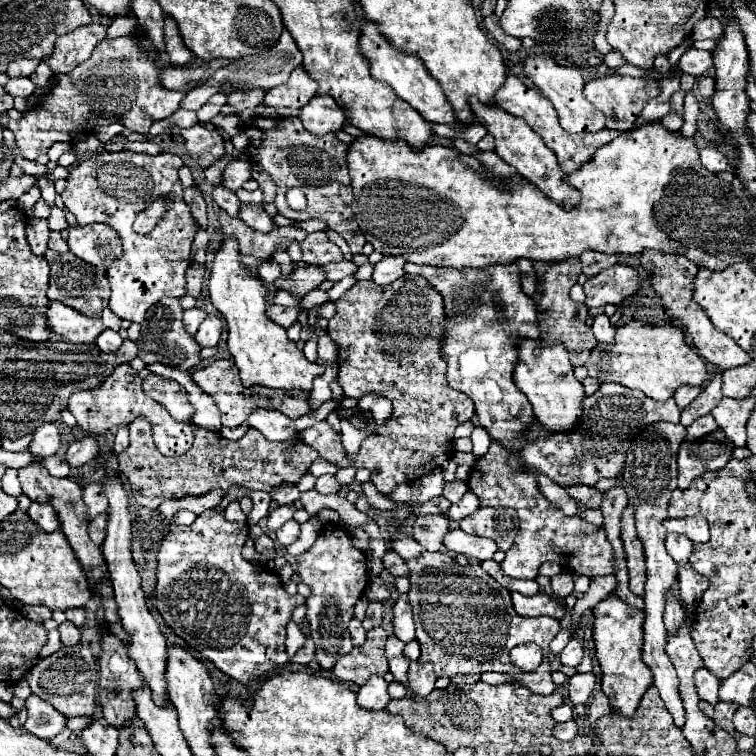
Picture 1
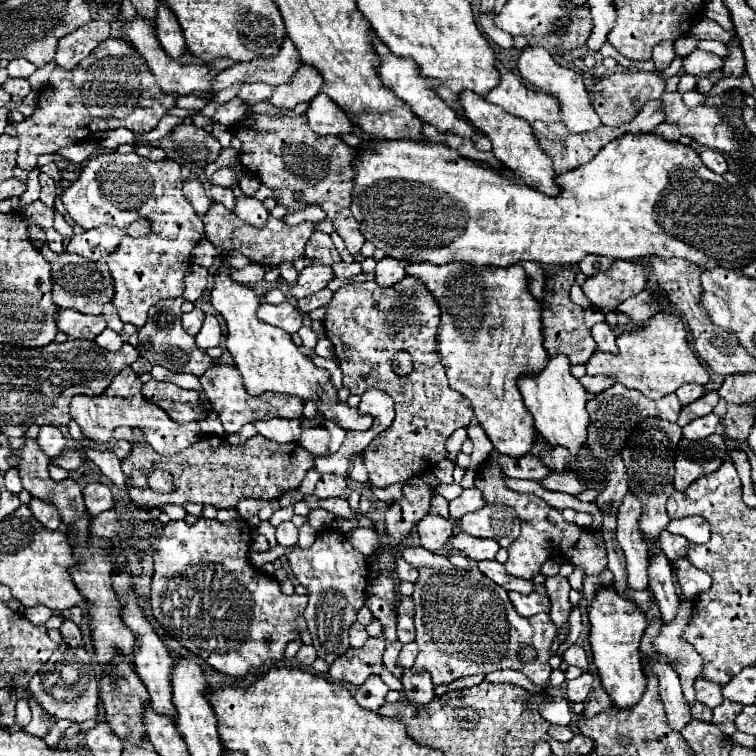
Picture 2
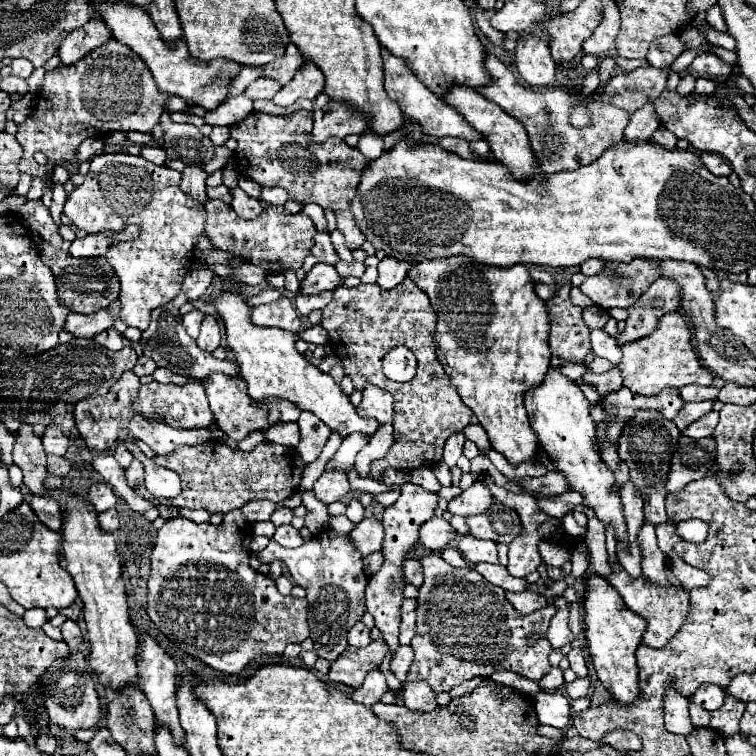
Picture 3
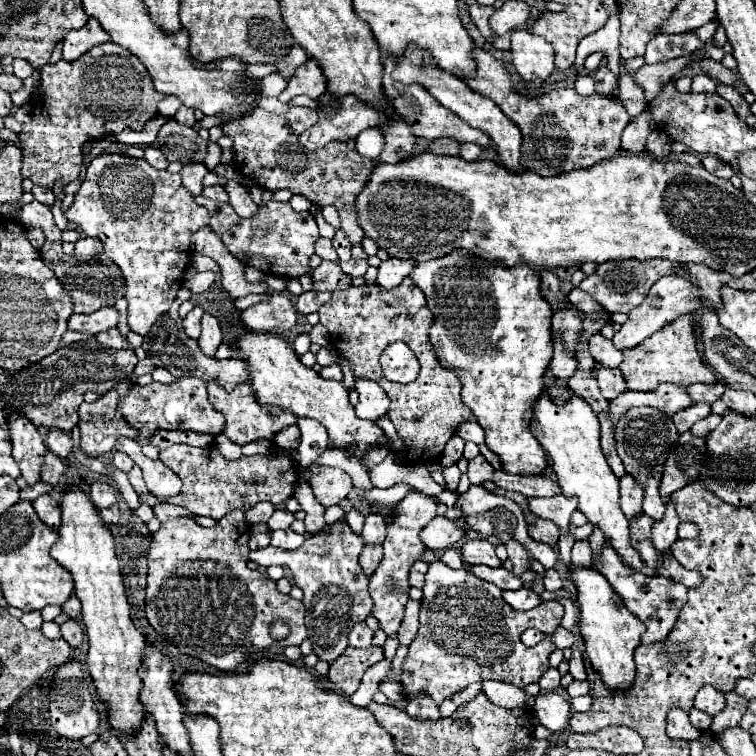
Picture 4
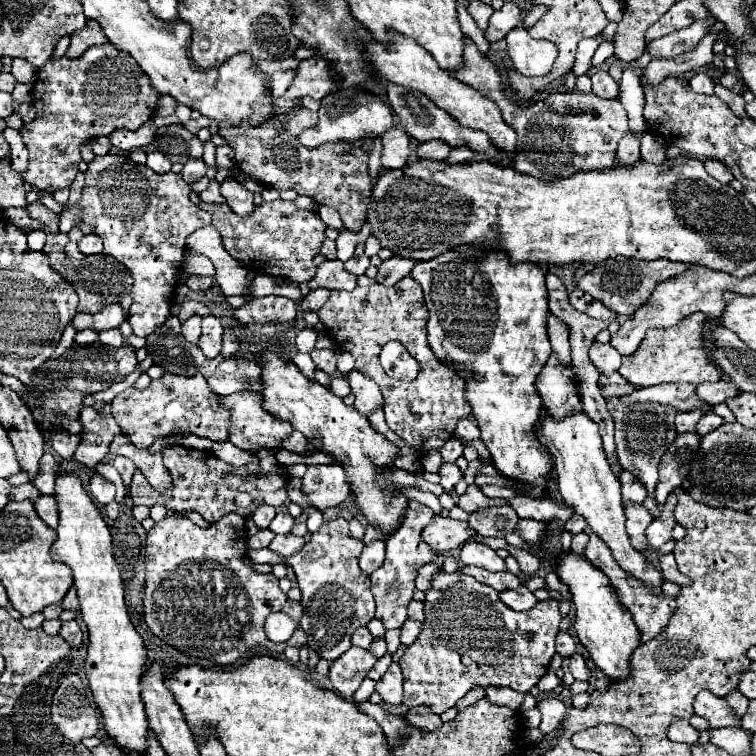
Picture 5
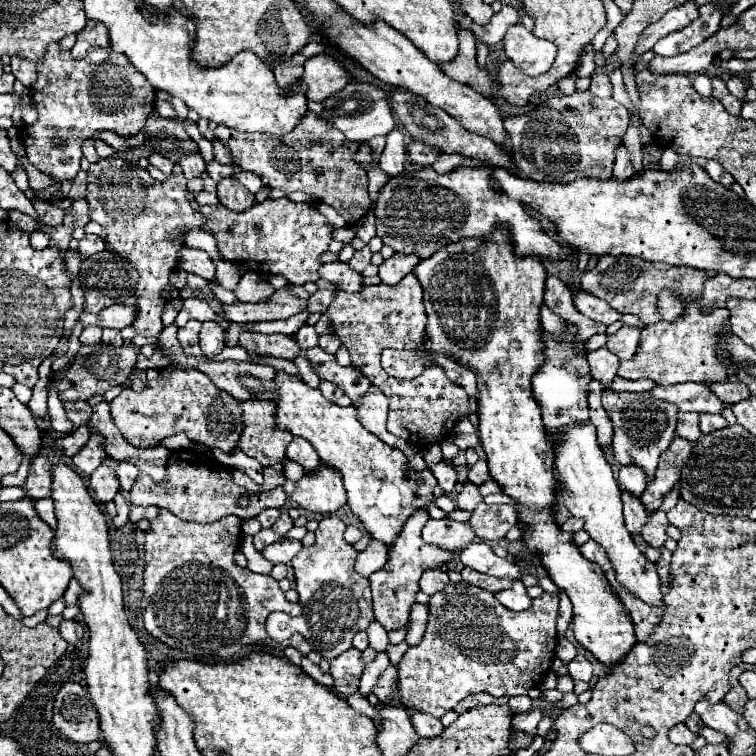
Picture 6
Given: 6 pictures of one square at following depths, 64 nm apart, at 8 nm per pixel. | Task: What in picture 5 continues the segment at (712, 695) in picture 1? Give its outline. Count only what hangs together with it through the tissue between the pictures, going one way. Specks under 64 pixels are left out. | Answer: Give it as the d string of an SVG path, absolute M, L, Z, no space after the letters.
M702 690L694 702L694 714L708 720L710 728L740 728L740 718L732 712L724 698L716 698L712 692Z

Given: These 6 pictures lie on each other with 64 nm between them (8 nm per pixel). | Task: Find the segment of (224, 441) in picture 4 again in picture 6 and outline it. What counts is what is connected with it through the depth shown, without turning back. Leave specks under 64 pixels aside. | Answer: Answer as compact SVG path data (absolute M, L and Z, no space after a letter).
M212 450L212 456L214 456L222 466L226 466L226 468L230 468L230 470L236 468L236 470L244 472L246 476L250 476L256 484L262 484L262 468L260 468L258 460L246 456L244 452L236 450L234 454L224 454L224 452L220 452L220 450Z

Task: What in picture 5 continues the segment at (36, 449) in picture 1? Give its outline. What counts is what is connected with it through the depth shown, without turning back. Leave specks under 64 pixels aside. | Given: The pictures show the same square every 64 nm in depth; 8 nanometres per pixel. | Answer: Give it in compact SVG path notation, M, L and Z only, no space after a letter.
M56 432L50 436L50 446L54 448L56 454L60 454L62 458L72 458L72 454L76 452L78 444L82 440L82 434L66 434L66 432Z

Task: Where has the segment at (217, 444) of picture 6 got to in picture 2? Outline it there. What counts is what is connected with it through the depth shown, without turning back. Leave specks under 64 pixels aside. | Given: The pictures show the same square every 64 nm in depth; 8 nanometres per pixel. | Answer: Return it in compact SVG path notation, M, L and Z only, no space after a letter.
M152 378L142 386L142 396L148 402L160 406L176 424L198 422L208 416L208 410L202 406L198 392L178 388L170 382L158 382Z

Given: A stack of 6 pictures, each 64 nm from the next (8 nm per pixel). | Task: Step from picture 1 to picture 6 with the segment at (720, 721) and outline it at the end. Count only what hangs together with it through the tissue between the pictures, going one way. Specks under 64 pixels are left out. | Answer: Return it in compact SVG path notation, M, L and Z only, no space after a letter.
M730 672L730 692L724 696L724 702L738 714L744 712L744 704L748 702L746 692L740 688L738 676L734 676L734 672Z

